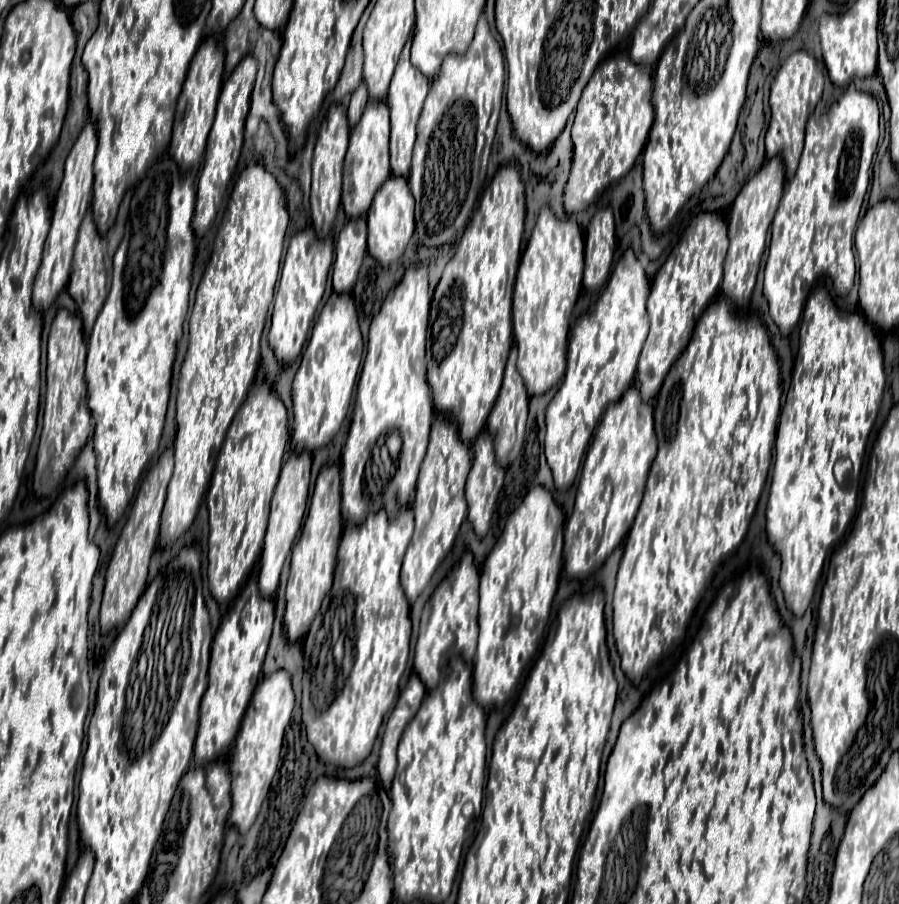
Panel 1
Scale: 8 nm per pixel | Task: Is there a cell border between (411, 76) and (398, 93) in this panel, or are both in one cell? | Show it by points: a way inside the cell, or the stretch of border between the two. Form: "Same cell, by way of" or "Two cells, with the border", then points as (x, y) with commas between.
Same cell, by way of (402, 85)

